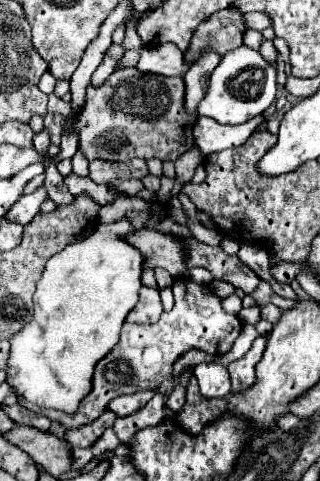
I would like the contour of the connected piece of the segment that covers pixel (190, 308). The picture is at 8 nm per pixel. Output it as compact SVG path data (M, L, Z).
M184 277L174 281L172 291L174 291L174 307L168 313L162 313L158 323L152 323L152 325L124 323L118 345L102 361L98 361L94 369L94 377L92 377L92 389L80 401L76 413L70 415L64 411L38 407L22 397L18 397L18 403L30 411L40 411L48 419L62 423L66 429L80 427L80 425L92 423L98 415L102 415L102 411L106 411L108 403L114 397L146 391L146 389L156 389L172 373L172 363L190 347L202 349L206 353L226 353L242 331L240 319L236 315L228 315L220 307L220 297L214 295L212 289L204 283L196 283Z

